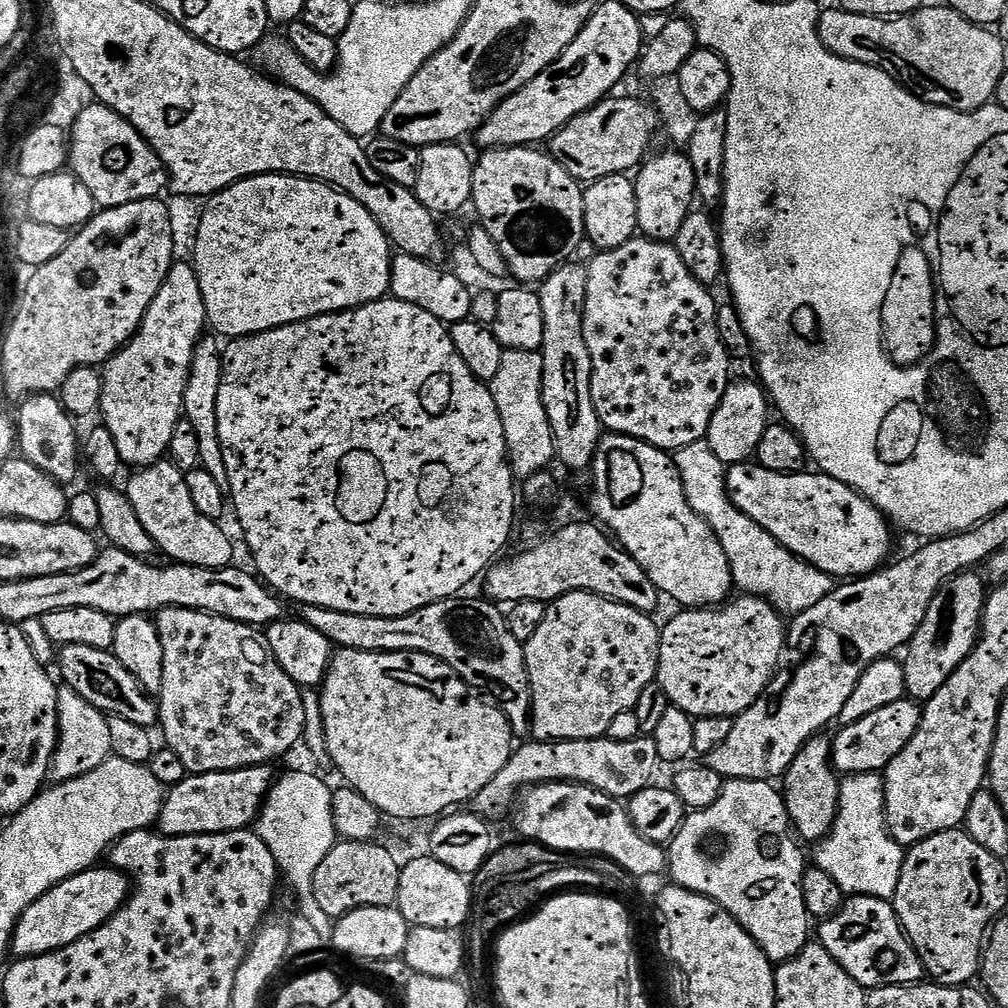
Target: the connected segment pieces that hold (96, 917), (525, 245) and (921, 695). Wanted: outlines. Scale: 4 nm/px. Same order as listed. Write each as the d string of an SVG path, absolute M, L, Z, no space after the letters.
M111 866L87 868L85 872L79 872L70 878L66 878L60 884L52 885L50 891L42 894L42 898L38 898L38 902L34 902L20 915L20 920L16 924L16 933L12 935L11 955L16 958L41 956L78 942L78 938L101 928L128 901L129 895L129 877Z
M536 146L490 148L479 153L474 163L474 190L471 207L480 215L479 223L498 242L506 258L508 276L524 286L539 285L555 268L569 263L579 253L584 234L584 188L556 161L551 151Z
M976 570L960 572L941 586L938 594L934 594L934 602L930 602L930 610L926 610L926 618L922 618L922 626L918 626L908 641L902 663L904 691L911 699L927 702L934 698L934 694L946 686L950 674L954 674L958 666L962 666L962 662L966 662L966 658L976 649L986 599L985 577L980 577L980 574Z

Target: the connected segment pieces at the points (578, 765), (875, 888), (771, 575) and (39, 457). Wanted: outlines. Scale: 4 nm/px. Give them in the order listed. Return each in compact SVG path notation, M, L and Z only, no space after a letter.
M638 735L626 742L601 738L599 740L550 740L547 742L524 742L513 751L512 756L494 774L486 786L476 795L474 811L489 822L500 820L513 811L518 797L537 784L579 784L585 788L596 788L608 796L631 798L653 783L656 767L662 761L658 746L651 736Z
M881 773L843 777L836 822L830 835L819 841L815 848L815 867L826 870L826 874L842 886L845 894L891 901L898 890L898 878L902 878L906 848L892 837L888 829L884 777Z
M706 438L677 449L673 460L691 509L709 524L726 550L737 589L740 588L745 595L762 597L772 603L778 612L788 616L800 615L832 592L836 586L833 577L793 556L768 531L734 506L728 494L727 465L714 453Z
M35 392L32 396L23 397L19 404L20 409L14 412L19 455L23 459L29 460L34 466L38 466L38 470L50 474L50 478L54 478L58 483L71 486L75 482L80 468L82 472L82 440L79 435L76 437L77 421L64 409L64 403L60 401L59 395L51 392Z

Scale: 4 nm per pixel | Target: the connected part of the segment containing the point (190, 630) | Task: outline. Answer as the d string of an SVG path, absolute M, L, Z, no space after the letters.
M163 608L161 612L155 613L154 619L158 638L162 638L162 690L158 693L160 709L158 728L159 731L164 731L163 743L170 750L174 750L174 754L178 754L178 759L186 765L189 774L197 776L198 774L253 768L259 764L271 765L272 760L278 759L279 761L284 758L296 743L305 739L304 727L308 724L308 712L304 709L305 693L300 685L293 682L290 674L286 674L282 666L278 666L278 658L274 658L270 650L267 635L259 627L189 608Z

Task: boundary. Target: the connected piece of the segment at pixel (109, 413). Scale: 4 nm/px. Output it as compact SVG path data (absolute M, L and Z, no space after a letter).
M173 263L167 282L162 290L158 290L154 302L150 302L150 310L146 310L146 318L141 322L140 329L133 334L132 341L102 368L104 385L99 415L104 416L103 427L114 434L114 443L118 445L121 461L125 465L133 464L131 467L136 470L159 464L165 459L170 438L174 438L174 426L178 426L184 415L184 395L192 359L200 337L206 332L208 315L196 269L191 263L180 263Z

